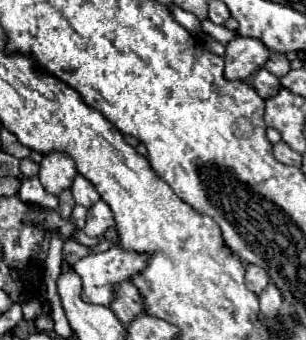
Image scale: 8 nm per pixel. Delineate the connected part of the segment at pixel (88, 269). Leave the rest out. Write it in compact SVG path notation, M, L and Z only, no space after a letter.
M111 245L107 251L99 251L99 253L89 253L87 257L79 259L73 269L75 273L83 279L83 301L87 303L97 303L97 305L105 305L109 307L111 301L115 299L115 287L123 281L131 281L135 275L139 275L149 261L149 253L135 253L135 251L127 251L121 245Z

